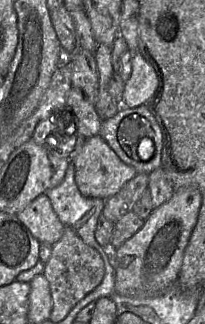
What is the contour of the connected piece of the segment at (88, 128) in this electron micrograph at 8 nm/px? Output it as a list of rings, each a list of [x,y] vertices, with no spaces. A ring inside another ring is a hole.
[[[72,87],[69,90],[66,95],[65,109],[71,113],[74,132],[81,139],[100,133],[102,118],[98,109],[80,89]]]

